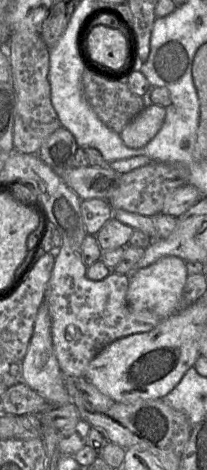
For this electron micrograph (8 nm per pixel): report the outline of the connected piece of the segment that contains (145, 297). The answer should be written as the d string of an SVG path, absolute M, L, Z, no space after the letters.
M165 256L155 263L129 275L127 302L134 310L149 310L164 319L184 308L183 289L188 278L186 261L176 256Z

